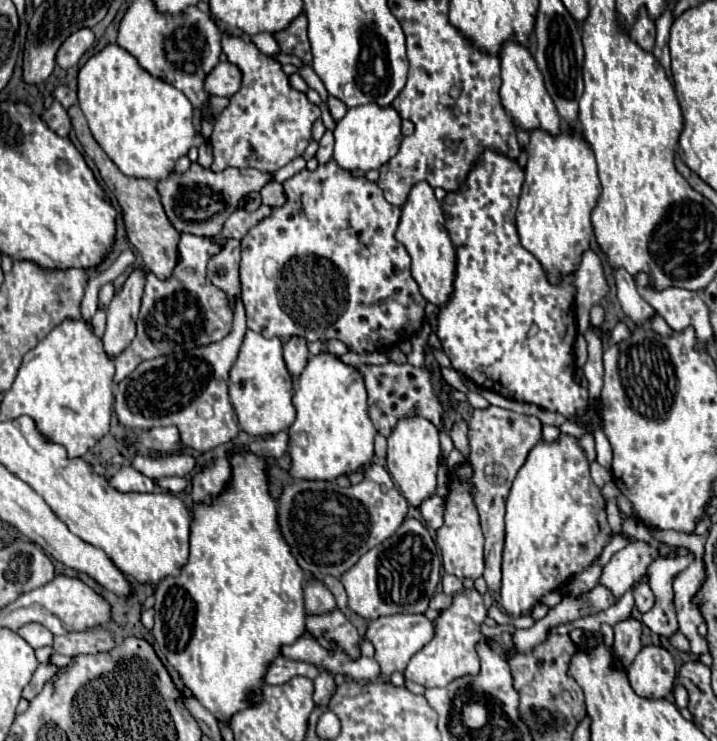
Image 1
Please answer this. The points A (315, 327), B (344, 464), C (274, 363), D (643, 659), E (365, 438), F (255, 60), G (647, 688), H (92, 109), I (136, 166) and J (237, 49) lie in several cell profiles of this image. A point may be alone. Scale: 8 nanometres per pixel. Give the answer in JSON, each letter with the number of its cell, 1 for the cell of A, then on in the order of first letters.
{"A":1,"B":2,"C":3,"D":4,"E":2,"F":5,"G":4,"H":6,"I":6,"J":5}

